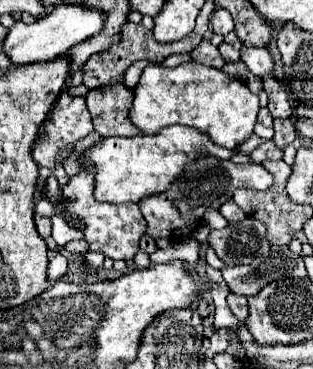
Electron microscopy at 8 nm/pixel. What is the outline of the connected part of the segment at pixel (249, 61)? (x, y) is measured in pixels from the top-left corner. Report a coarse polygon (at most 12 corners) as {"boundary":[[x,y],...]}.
{"boundary":[[242,44],[240,58],[256,76],[272,74],[266,48]]}

